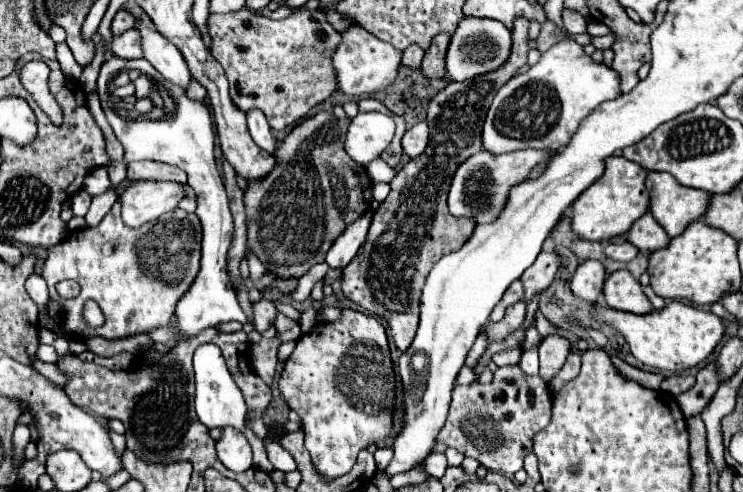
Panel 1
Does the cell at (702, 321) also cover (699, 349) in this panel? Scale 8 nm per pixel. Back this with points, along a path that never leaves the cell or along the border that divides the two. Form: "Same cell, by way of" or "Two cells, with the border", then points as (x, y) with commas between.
Same cell, by way of (699, 342)

